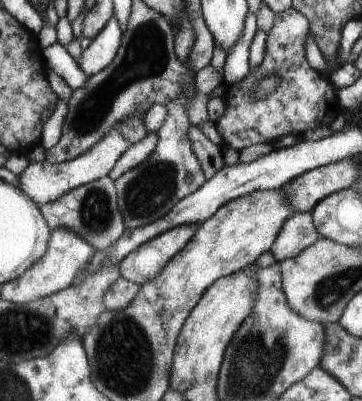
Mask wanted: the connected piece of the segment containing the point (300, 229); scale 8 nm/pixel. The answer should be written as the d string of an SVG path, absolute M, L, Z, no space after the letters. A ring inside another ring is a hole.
M296 212L285 222L270 252L277 262L297 257L320 237L321 233L312 219L312 214Z

